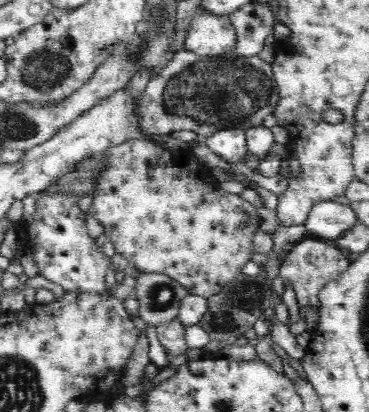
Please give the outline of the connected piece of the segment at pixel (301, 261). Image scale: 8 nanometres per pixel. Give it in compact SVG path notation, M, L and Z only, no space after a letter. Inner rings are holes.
M312 237L293 243L292 247L287 249L286 257L281 262L280 278L285 286L288 283L292 286L298 305L301 307L301 314L306 314L310 308L319 310L318 293L321 291L321 287L327 281L337 277L343 269L346 269L351 259L345 256L333 243Z

